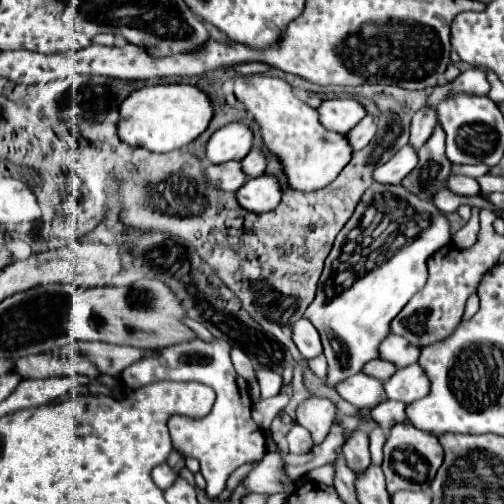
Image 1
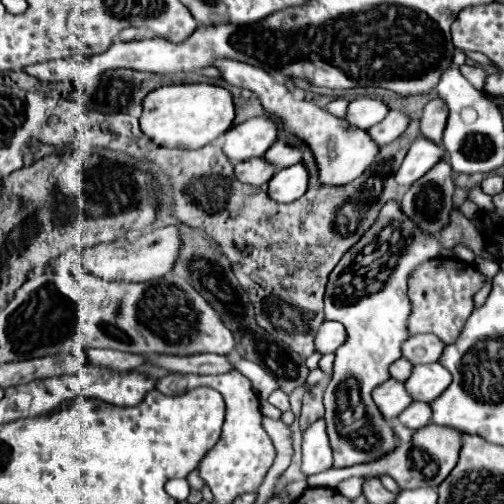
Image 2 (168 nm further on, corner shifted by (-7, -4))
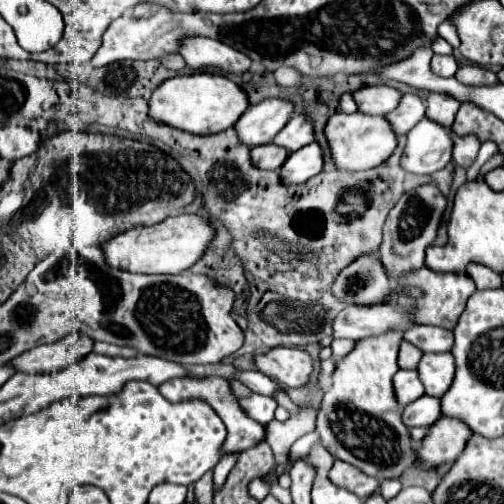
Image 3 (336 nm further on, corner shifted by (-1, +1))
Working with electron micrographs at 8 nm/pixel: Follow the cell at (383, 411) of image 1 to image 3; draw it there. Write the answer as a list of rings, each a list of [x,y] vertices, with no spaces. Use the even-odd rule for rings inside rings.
[[[423,395],[417,401],[409,403],[403,411],[403,423],[407,427],[431,427],[439,417],[439,399],[429,395]]]

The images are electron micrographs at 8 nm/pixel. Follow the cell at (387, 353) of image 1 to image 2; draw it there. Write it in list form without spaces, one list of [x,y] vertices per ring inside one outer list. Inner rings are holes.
[[[417,334],[403,344],[403,356],[413,364],[429,364],[441,358],[443,348],[445,344],[435,334]]]

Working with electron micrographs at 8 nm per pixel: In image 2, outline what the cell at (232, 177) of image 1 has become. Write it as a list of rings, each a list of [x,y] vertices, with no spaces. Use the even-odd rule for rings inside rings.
[[[263,156],[261,158],[251,158],[247,162],[239,162],[235,166],[235,176],[241,182],[247,182],[247,184],[259,186],[259,188],[265,188],[275,172],[277,172],[275,166],[269,160],[265,160]]]

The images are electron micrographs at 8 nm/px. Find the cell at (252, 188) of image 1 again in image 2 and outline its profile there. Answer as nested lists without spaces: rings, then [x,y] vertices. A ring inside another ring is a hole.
[[[299,162],[293,164],[291,168],[279,170],[267,184],[267,194],[277,202],[293,202],[307,192],[307,182],[309,182],[309,172]]]

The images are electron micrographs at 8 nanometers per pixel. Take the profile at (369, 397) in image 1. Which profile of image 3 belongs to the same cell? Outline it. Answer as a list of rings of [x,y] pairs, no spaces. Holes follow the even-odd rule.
[[[397,371],[395,377],[393,377],[393,387],[395,387],[395,397],[397,397],[397,403],[401,407],[409,405],[411,401],[419,399],[425,389],[417,377],[417,371]]]

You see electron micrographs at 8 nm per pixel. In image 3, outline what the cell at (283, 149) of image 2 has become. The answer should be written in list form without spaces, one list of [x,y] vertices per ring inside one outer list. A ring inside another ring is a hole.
[[[293,115],[289,123],[275,135],[273,143],[285,147],[289,153],[309,145],[313,141],[313,125],[305,115]]]

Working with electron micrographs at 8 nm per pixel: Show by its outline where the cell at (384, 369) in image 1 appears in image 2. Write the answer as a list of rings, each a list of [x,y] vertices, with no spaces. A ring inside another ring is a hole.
[[[399,358],[393,366],[391,366],[391,378],[399,380],[399,382],[405,382],[409,376],[411,376],[411,370],[413,370],[413,364],[407,360],[407,358]]]

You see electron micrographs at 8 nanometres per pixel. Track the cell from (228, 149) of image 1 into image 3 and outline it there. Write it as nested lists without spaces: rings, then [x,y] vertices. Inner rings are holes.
[[[265,99],[251,105],[235,123],[237,137],[243,145],[255,147],[271,143],[293,115],[293,105],[283,99]]]

